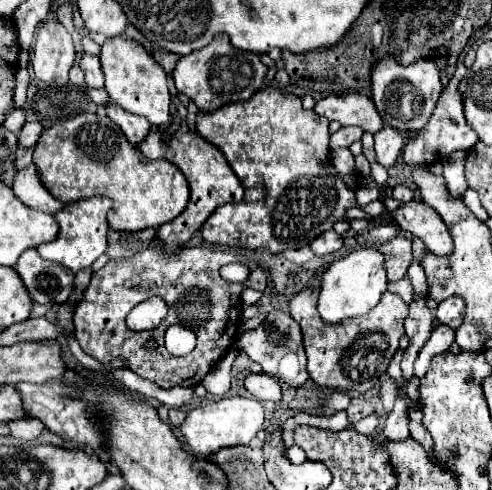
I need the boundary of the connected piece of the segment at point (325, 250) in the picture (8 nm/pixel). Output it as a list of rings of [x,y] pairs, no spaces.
[[[328,231],[328,233],[322,233],[320,237],[316,237],[316,241],[312,241],[310,247],[316,255],[330,255],[344,247],[344,239],[336,231]]]

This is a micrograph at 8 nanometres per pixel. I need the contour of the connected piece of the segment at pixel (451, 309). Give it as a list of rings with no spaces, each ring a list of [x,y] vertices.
[[[452,295],[452,297],[444,299],[436,309],[436,319],[442,325],[448,325],[452,329],[458,329],[462,325],[464,315],[466,315],[466,303],[458,295]]]

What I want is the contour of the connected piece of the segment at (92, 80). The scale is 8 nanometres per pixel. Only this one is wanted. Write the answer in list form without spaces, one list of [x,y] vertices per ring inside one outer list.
[[[84,53],[80,59],[80,67],[84,69],[84,75],[86,75],[86,79],[84,79],[86,87],[90,87],[90,89],[102,89],[104,87],[104,73],[102,73],[98,57]]]

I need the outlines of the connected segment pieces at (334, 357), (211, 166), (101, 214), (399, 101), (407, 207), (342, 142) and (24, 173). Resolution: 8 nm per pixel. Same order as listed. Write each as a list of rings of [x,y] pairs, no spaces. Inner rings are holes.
[[[304,289],[290,301],[290,315],[300,323],[304,333],[304,349],[308,357],[308,375],[320,387],[366,393],[372,389],[380,375],[386,373],[398,339],[404,335],[404,319],[408,317],[408,305],[396,293],[386,291],[380,303],[366,315],[342,321],[340,325],[324,325],[316,315],[316,297],[320,289]]]
[[[186,123],[180,125],[180,129],[176,131],[176,135],[172,137],[170,143],[164,143],[160,133],[156,129],[152,129],[150,135],[146,137],[146,141],[142,141],[138,149],[148,159],[168,159],[170,163],[174,163],[184,173],[184,177],[186,177],[186,181],[190,185],[188,207],[172,223],[164,223],[164,225],[158,227],[156,239],[160,241],[160,249],[164,253],[170,253],[170,255],[178,253],[194,237],[194,233],[202,229],[204,221],[220,205],[224,205],[224,203],[238,203],[244,197],[244,187],[242,187],[240,179],[234,175],[234,171],[230,169],[230,165],[224,159],[224,155],[214,145],[204,141],[198,133],[188,131]]]
[[[90,197],[90,199],[80,199],[74,203],[68,203],[62,211],[58,211],[54,217],[60,225],[60,231],[56,235],[54,241],[42,243],[36,251],[40,253],[40,257],[56,261],[64,267],[68,267],[72,273],[78,273],[80,269],[90,267],[108,247],[108,221],[106,221],[106,213],[112,207],[112,201],[108,201],[108,197]]]
[[[384,57],[380,65],[372,71],[372,99],[376,109],[380,111],[380,117],[386,125],[396,127],[398,131],[410,131],[410,129],[422,129],[434,109],[434,103],[442,91],[440,73],[434,65],[434,61],[416,61],[416,65],[396,65],[392,57]]]
[[[412,199],[408,203],[400,203],[400,207],[392,211],[392,219],[400,229],[420,237],[432,253],[448,255],[452,251],[452,237],[442,217],[424,201]]]
[[[342,127],[340,131],[332,133],[332,137],[330,137],[330,147],[332,147],[332,149],[350,147],[354,141],[360,141],[360,137],[362,137],[362,129],[356,129],[356,127]]]
[[[30,165],[30,167],[26,167],[26,169],[22,169],[22,171],[16,173],[12,189],[14,189],[16,197],[22,203],[26,203],[28,207],[32,207],[32,209],[38,209],[38,211],[54,215],[58,209],[64,207],[62,201],[58,201],[56,197],[52,197],[44,189],[44,185],[38,179],[38,173],[36,173],[34,165]]]

